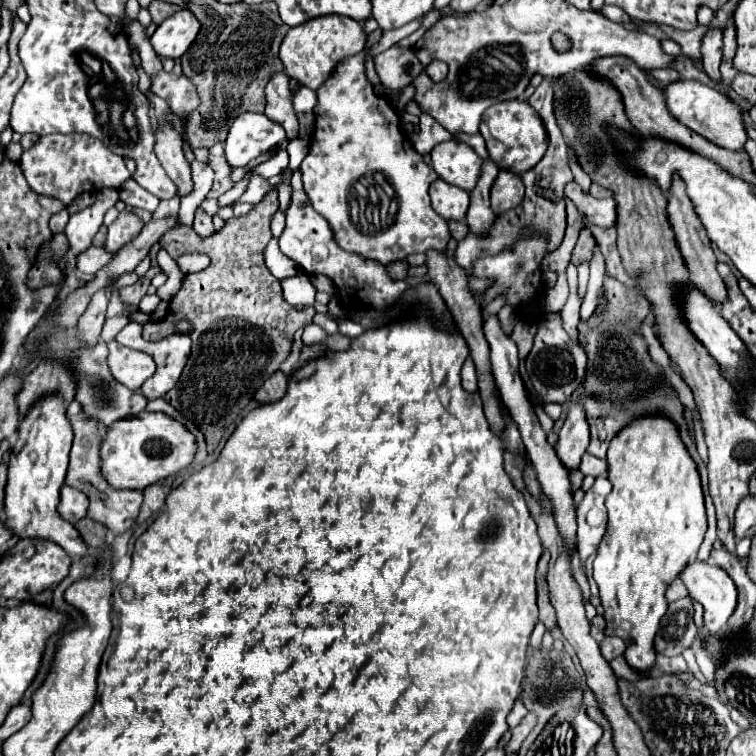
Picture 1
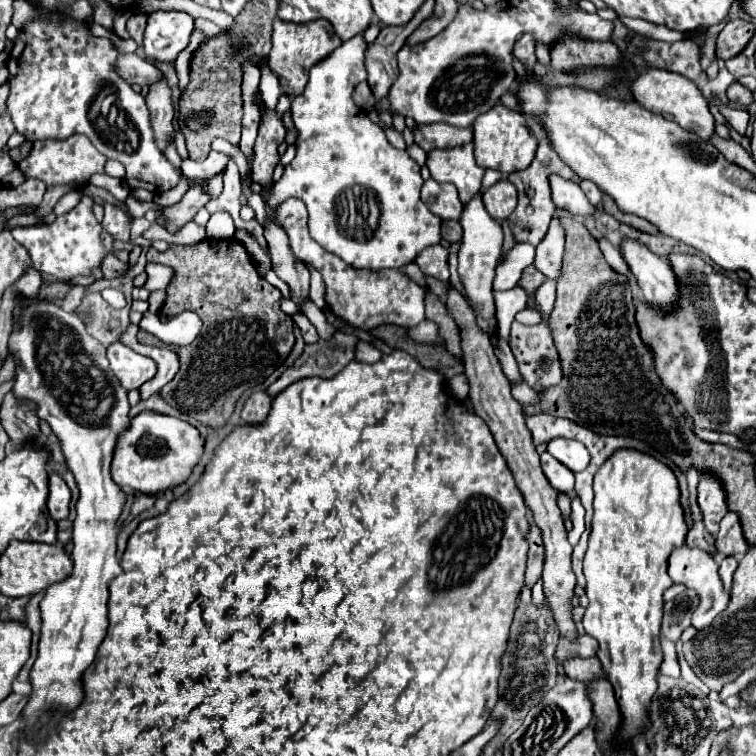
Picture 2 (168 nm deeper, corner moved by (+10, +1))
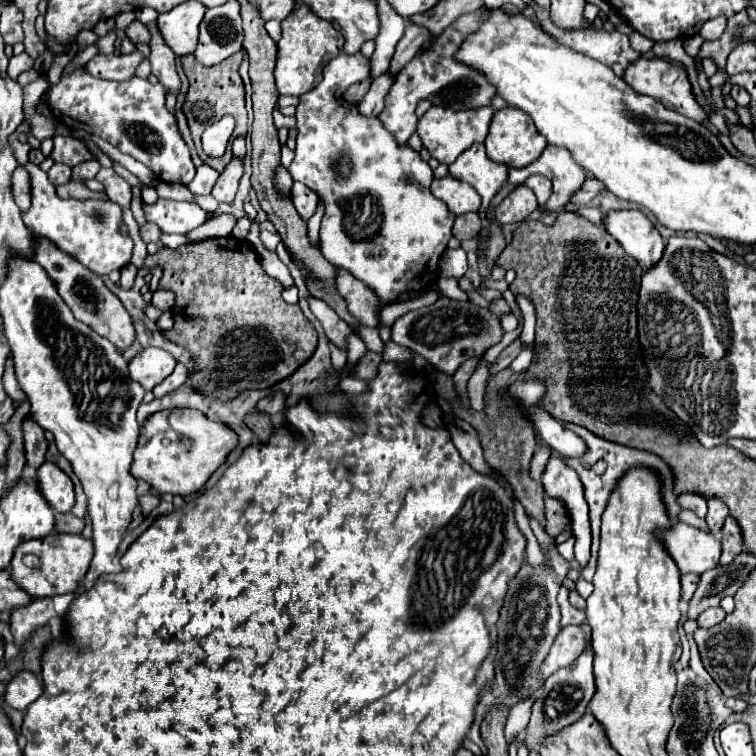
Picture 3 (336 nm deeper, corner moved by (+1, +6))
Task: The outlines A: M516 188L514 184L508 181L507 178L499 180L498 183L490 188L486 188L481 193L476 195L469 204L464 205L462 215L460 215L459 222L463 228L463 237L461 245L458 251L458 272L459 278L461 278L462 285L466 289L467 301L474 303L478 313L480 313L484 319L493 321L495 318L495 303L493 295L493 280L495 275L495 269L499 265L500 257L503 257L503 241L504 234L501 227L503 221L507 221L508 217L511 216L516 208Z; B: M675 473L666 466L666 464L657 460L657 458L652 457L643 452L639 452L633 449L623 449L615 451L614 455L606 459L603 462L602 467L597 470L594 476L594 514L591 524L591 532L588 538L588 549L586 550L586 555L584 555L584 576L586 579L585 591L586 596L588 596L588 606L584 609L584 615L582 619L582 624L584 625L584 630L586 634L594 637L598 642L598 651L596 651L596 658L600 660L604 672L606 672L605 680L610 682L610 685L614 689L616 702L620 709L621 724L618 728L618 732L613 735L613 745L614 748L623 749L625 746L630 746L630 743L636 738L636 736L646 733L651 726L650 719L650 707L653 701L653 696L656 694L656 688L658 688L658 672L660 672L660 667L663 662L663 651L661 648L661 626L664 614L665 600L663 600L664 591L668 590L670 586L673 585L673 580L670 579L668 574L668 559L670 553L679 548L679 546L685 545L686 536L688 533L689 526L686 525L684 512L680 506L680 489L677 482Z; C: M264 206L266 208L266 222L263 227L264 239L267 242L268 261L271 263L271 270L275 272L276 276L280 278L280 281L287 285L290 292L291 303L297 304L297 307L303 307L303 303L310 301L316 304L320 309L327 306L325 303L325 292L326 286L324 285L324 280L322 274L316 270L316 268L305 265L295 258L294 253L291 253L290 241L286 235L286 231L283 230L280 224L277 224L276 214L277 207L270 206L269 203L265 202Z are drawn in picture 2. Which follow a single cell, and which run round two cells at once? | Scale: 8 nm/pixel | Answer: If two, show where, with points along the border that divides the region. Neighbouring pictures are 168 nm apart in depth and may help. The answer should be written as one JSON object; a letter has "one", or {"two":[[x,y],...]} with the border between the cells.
{"A":{"two":[[481,193],[480,196],[485,209],[496,220],[501,222]]},"B":"one","C":{"two":[[307,265],[306,268],[310,279],[307,290],[309,300]]}}

